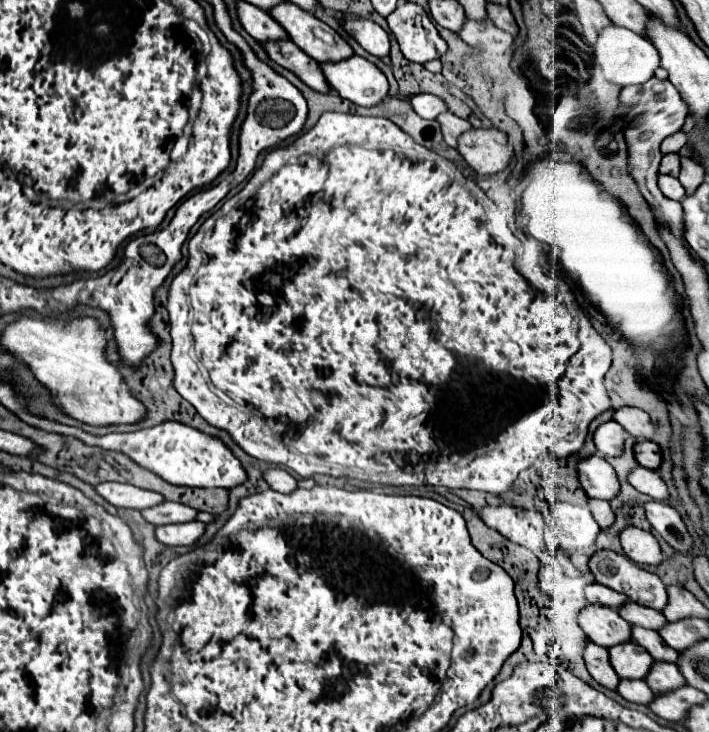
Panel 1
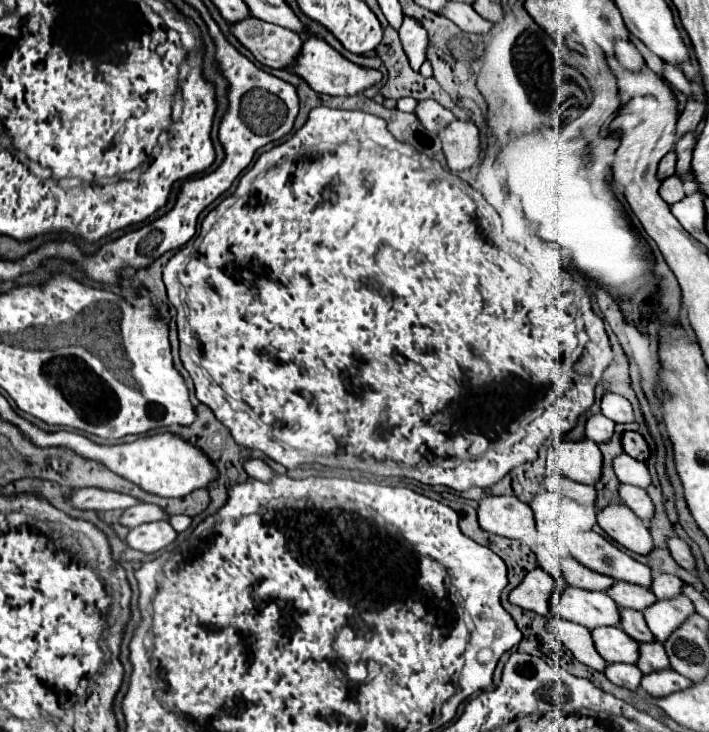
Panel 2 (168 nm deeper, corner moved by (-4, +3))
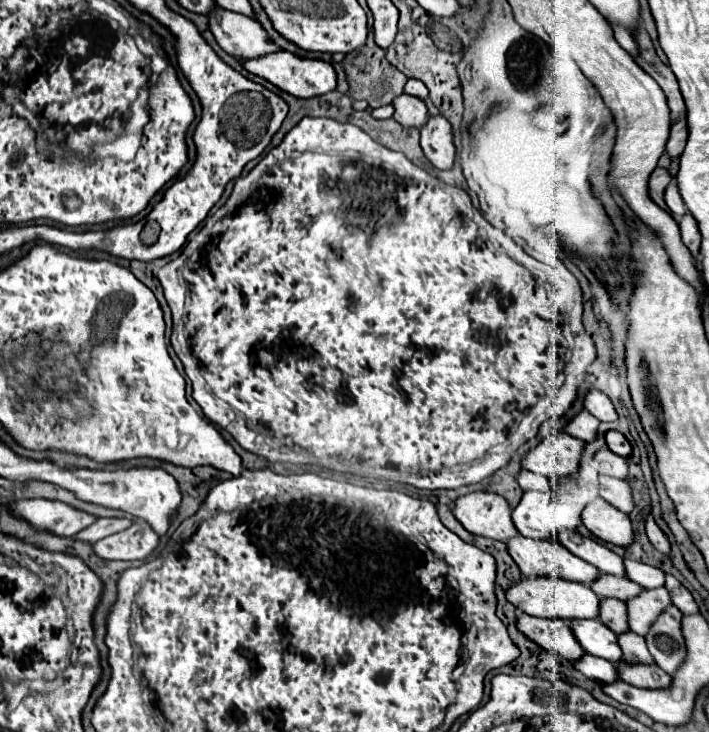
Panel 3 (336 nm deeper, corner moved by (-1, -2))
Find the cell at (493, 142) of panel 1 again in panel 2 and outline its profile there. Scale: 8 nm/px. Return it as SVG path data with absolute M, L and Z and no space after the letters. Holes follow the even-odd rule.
M452 120L448 128L440 130L438 138L452 172L468 170L478 162L478 128L472 122Z

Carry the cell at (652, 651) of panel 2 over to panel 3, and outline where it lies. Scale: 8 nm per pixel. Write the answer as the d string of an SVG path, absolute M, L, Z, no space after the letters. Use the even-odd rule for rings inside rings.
M629 631L619 635L619 645L623 651L623 661L629 661L631 665L635 663L653 663L653 657L649 655L647 643L643 637L637 637L637 633Z

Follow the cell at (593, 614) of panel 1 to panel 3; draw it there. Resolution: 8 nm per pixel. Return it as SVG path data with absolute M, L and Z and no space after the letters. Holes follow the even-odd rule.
M537 577L529 581L519 581L507 591L507 599L527 615L547 617L547 619L597 619L601 611L601 599L587 585L577 585L575 581L561 581L561 577Z

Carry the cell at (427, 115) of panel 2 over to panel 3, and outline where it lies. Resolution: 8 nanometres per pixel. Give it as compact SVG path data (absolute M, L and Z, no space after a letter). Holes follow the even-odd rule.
M403 95L403 97L397 97L397 101L393 101L393 105L395 105L393 119L399 121L407 129L411 129L411 127L421 129L431 119L427 105L419 97Z

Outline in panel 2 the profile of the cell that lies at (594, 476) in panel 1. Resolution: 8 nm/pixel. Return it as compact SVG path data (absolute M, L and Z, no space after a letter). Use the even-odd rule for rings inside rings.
M556 440L552 452L556 454L554 470L574 482L594 484L602 474L602 454L594 440Z

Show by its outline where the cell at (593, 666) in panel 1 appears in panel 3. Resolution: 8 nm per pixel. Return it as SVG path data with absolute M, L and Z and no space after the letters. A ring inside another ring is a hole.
M519 615L517 627L531 641L535 641L537 645L541 645L547 651L557 653L559 657L563 657L567 661L579 661L585 655L583 647L575 639L567 621Z

